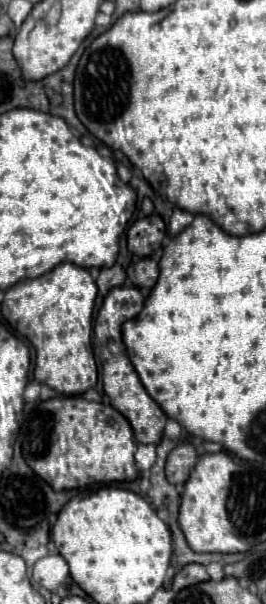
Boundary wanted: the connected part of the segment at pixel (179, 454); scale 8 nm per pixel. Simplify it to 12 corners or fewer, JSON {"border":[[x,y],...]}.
{"border":[[178,443],[166,459],[170,483],[184,483],[196,465],[196,449]]}

